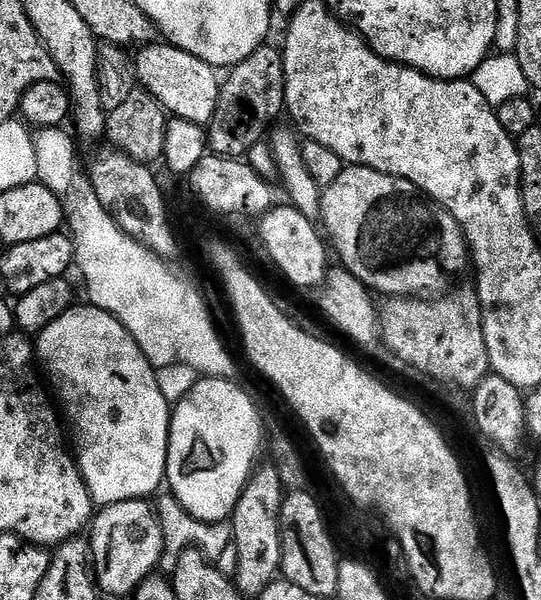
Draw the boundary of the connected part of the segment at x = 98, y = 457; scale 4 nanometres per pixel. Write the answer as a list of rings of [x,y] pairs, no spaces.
[[[83,306],[69,307],[66,313],[42,328],[34,339],[35,358],[42,371],[44,366],[54,395],[56,390],[58,403],[60,398],[59,406],[67,426],[68,423],[72,426],[70,439],[74,444],[74,455],[93,500],[107,505],[123,499],[149,498],[161,490],[159,487],[163,486],[168,473],[169,426],[172,423],[170,404],[156,380],[157,368],[144,356],[134,337],[130,337],[126,328],[109,311]]]

